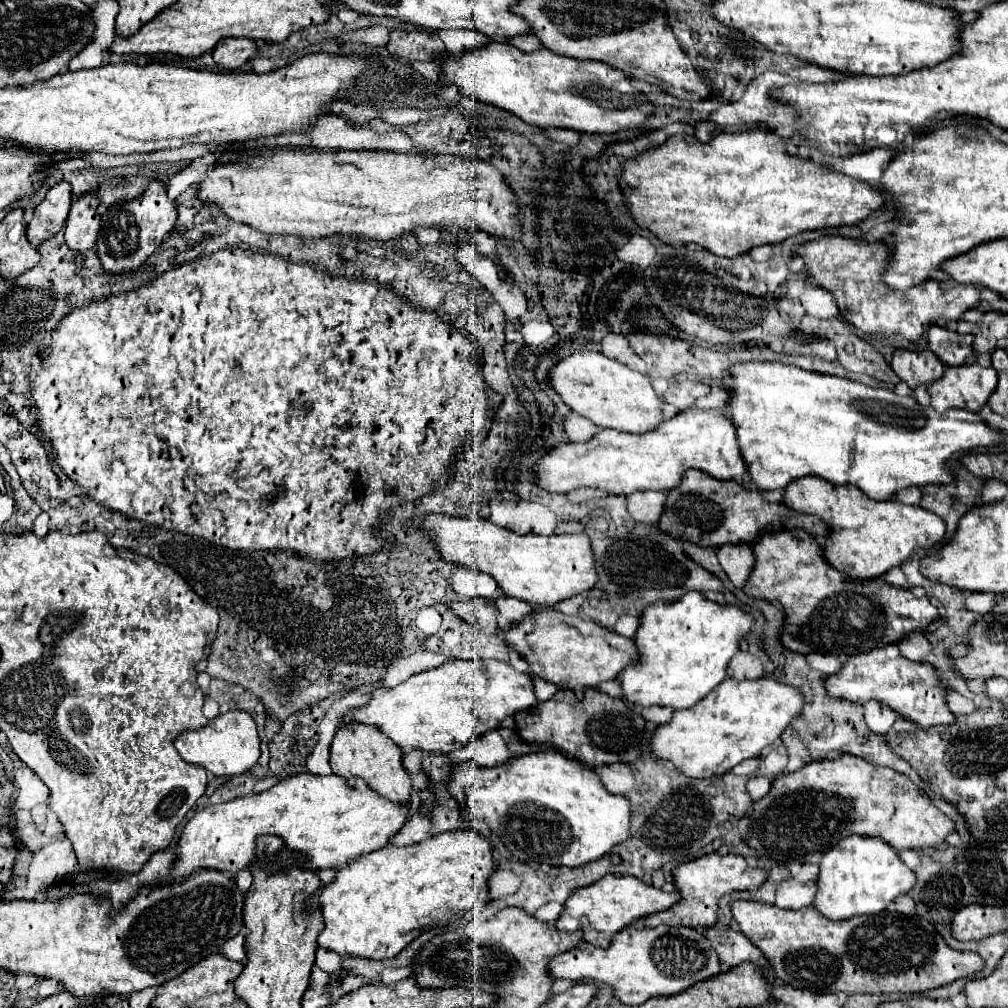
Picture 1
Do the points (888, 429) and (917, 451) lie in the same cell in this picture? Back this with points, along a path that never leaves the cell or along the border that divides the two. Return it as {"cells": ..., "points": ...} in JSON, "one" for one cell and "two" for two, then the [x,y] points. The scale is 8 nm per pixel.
{"cells":"one","points":[[901,444]]}

